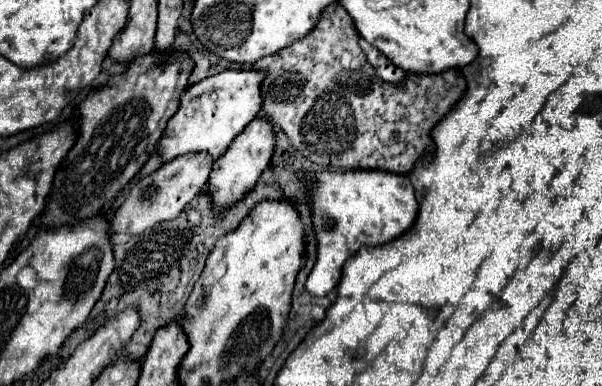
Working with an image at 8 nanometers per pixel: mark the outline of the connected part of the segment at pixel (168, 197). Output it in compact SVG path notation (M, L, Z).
M201 152L201 154L185 154L179 156L177 160L171 160L163 164L159 170L153 174L141 178L127 194L123 204L115 210L111 218L111 232L113 234L143 234L145 230L161 224L175 220L183 208L201 192L201 188L207 184L209 172L211 172L213 160Z

